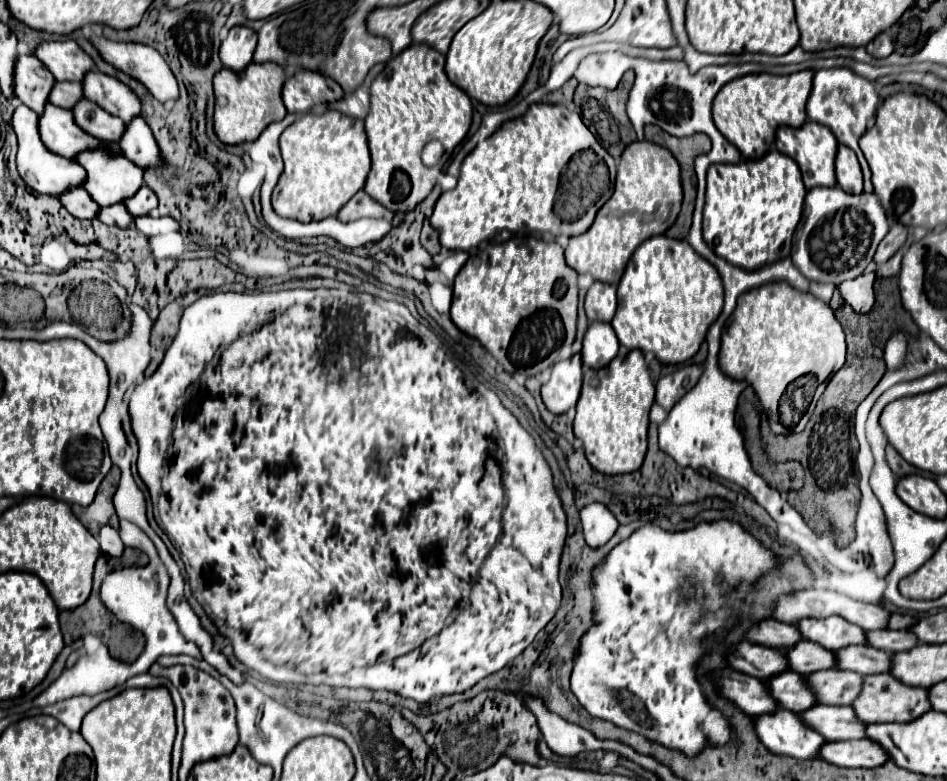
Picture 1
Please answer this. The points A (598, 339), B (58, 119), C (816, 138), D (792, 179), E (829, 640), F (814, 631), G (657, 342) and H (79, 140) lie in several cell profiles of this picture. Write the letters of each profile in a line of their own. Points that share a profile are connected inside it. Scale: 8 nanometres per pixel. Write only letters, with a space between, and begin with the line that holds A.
A
B H
C
D
E F
G

